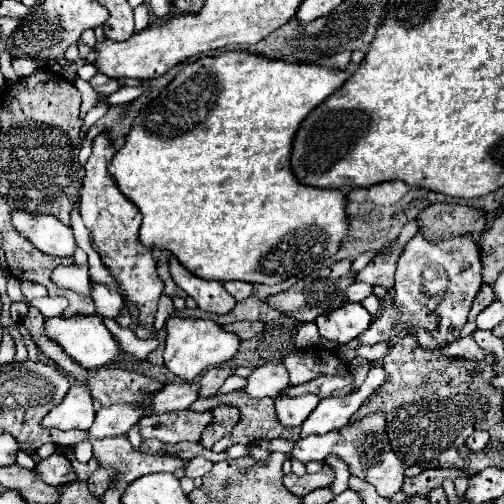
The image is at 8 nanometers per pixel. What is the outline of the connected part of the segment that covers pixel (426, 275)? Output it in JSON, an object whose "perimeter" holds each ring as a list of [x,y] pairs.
{"perimeter":[[[416,233],[404,247],[394,283],[394,305],[386,307],[376,321],[358,337],[360,345],[374,345],[390,339],[390,331],[398,321],[410,323],[408,333],[416,335],[424,349],[438,349],[460,337],[468,321],[472,301],[482,285],[480,245],[472,235],[458,235],[450,239],[426,239]]]}

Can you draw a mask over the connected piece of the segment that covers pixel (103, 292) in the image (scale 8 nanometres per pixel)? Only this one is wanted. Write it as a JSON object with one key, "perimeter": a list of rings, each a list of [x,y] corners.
{"perimeter":[[[92,283],[90,297],[96,305],[96,313],[102,315],[102,317],[112,317],[114,319],[120,313],[120,309],[124,307],[124,301],[120,299],[120,293],[114,287],[108,287],[108,285]]]}

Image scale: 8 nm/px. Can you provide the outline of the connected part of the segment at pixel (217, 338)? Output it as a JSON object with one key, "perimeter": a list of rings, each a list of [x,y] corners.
{"perimeter":[[[172,317],[166,321],[166,343],[164,343],[164,365],[166,369],[186,383],[192,383],[202,371],[218,367],[232,359],[240,347],[240,339],[234,333],[226,333],[218,323],[206,319],[182,319]]]}

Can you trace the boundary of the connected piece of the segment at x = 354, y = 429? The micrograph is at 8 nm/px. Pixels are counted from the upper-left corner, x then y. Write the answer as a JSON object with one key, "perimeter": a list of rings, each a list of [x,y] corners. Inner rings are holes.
{"perimeter":[[[376,411],[368,417],[362,417],[360,421],[348,423],[344,429],[328,431],[326,435],[308,435],[308,437],[300,439],[294,447],[294,451],[290,453],[290,457],[298,459],[302,463],[312,461],[312,459],[324,463],[324,459],[328,455],[336,455],[338,459],[342,459],[350,467],[350,475],[374,485],[374,489],[382,497],[392,497],[394,493],[398,493],[406,479],[404,463],[396,457],[396,453],[392,453],[392,447],[388,445],[386,417],[380,411]]]}

